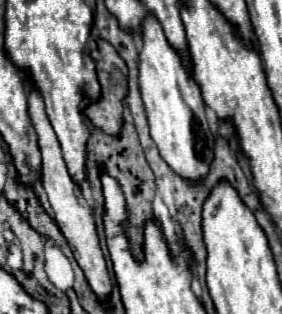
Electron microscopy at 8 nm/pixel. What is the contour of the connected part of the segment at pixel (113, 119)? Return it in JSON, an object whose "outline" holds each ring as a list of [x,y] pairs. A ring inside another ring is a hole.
{"outline":[[[98,41],[98,49],[92,57],[96,61],[102,97],[84,113],[94,127],[112,137],[120,137],[124,123],[124,99],[128,95],[128,67],[108,41]]]}

